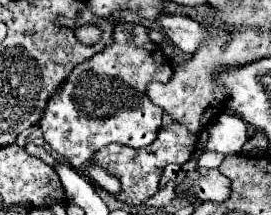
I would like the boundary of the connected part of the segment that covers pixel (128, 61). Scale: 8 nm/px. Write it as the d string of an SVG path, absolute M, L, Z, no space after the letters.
M118 22L114 28L114 42L78 64L64 80L64 86L48 100L40 120L42 136L54 152L68 160L92 184L116 194L120 192L120 180L92 164L92 158L100 148L112 142L142 148L156 140L164 110L152 104L146 96L146 88L150 82L168 82L170 76L172 64L166 60L162 46L148 38L148 30L142 24Z

